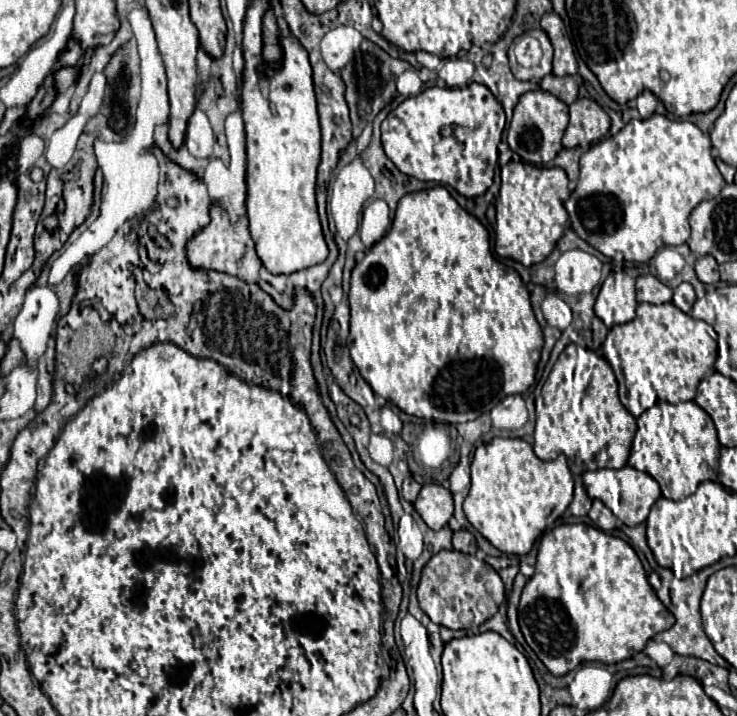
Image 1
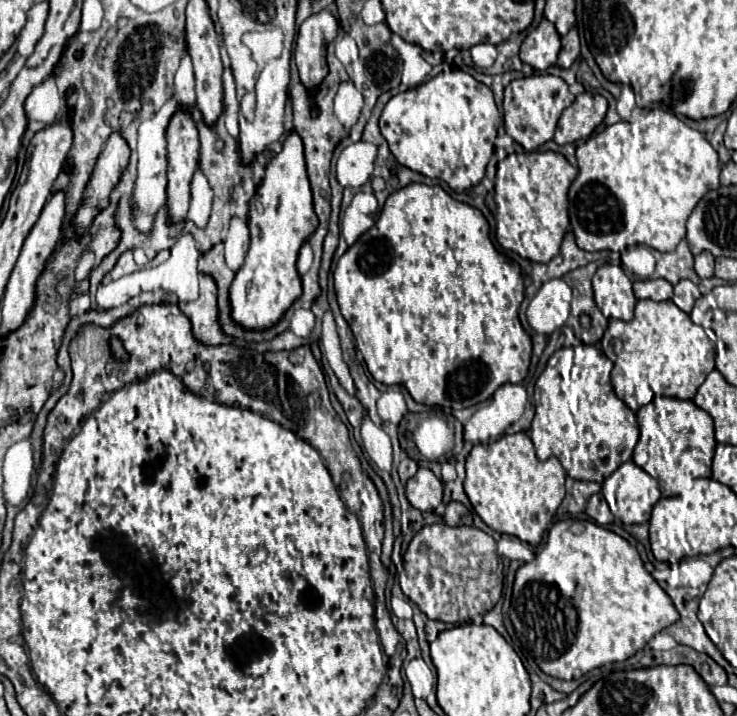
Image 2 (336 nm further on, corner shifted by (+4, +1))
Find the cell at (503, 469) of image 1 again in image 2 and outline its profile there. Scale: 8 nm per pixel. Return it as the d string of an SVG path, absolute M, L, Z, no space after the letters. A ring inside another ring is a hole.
M527 433L503 435L499 441L475 445L465 463L465 493L475 513L497 533L519 537L529 545L543 539L565 497L565 469L557 457L539 461Z

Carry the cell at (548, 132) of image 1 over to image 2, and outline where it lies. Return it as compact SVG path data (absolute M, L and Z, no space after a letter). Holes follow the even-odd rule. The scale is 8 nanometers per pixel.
M531 75L511 81L504 90L503 115L507 135L525 151L535 151L553 139L557 121L565 107L573 103L575 95L569 93L567 83L555 75Z

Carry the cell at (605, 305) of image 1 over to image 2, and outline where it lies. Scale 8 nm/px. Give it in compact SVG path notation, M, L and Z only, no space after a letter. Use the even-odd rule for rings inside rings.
M601 265L597 269L593 275L595 303L607 319L631 321L637 303L631 285L631 279L619 265Z

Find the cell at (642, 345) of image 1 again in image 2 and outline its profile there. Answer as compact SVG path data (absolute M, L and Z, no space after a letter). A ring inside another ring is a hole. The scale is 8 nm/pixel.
M637 301L631 321L611 319L601 341L601 349L613 359L611 383L617 397L633 411L647 405L659 393L665 397L693 399L699 385L715 369L717 336L691 321L687 313L675 309L673 301Z

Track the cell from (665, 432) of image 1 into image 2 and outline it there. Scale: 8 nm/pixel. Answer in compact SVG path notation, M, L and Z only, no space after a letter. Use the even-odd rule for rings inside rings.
M661 397L637 411L639 443L633 451L633 463L659 481L665 497L679 495L693 479L711 477L711 461L715 455L715 433L711 415L693 401Z

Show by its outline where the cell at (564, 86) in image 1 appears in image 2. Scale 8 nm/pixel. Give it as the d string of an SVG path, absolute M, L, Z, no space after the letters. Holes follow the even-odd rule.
M573 27L565 37L561 37L561 53L557 59L557 67L569 69L577 57L579 57L579 35L577 29Z

